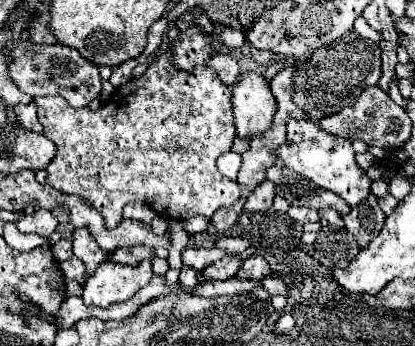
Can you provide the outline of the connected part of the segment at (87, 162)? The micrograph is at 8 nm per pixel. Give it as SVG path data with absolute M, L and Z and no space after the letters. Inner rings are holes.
M162 53L158 55L156 61L152 61L146 69L146 73L138 79L132 79L128 81L126 85L118 87L112 97L102 103L102 107L98 111L92 111L88 107L82 107L82 109L72 109L64 103L64 99L60 99L60 95L54 95L54 97L40 97L40 99L34 99L34 103L38 105L38 119L40 119L40 125L42 125L42 135L46 135L48 139L52 139L56 143L56 155L52 159L52 163L48 163L46 167L46 183L52 185L54 189L58 189L60 193L70 193L70 195L78 195L80 199L84 199L86 203L90 203L92 207L96 207L100 211L100 215L104 217L104 225L106 229L114 229L120 225L122 221L122 209L126 203L134 201L134 199L140 199L144 201L148 207L152 207L158 215L166 215L168 219L190 219L194 215L204 215L204 217L212 217L216 209L224 207L224 205L232 205L236 199L240 199L240 185L236 181L230 181L230 179L224 179L224 175L220 175L220 171L216 169L216 159L230 151L232 147L232 141L236 137L236 127L234 127L234 117L232 117L232 89L228 85L224 85L218 75L208 69L208 67L194 67L190 73L188 71L176 71L172 65L170 65L170 59L168 57L170 53Z

